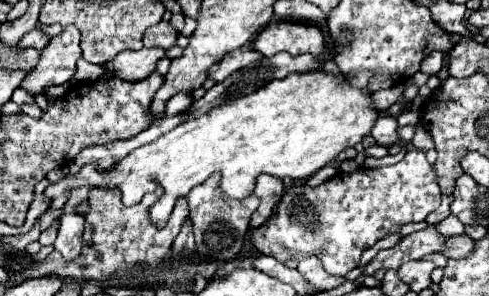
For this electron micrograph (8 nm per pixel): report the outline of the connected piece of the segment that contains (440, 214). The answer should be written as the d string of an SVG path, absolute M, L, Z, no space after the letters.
M442 195L440 207L434 209L434 211L426 217L426 223L428 223L428 225L434 225L434 223L444 221L444 219L450 215L450 203L452 203L452 195Z

